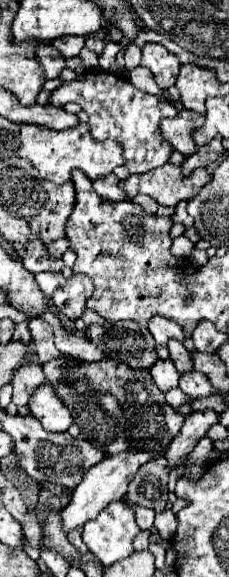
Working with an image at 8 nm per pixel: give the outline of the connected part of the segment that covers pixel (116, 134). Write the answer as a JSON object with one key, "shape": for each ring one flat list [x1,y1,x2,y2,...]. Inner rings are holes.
{"shape":[[86,70,84,78,62,82,60,88,52,90,50,104,64,106,66,102,76,102,82,106,88,114,90,134,96,140,110,138,122,146,130,174,144,174,168,162,172,148,160,134,160,120,166,116,176,116,176,108,166,98,142,92,118,74,106,70]]}

